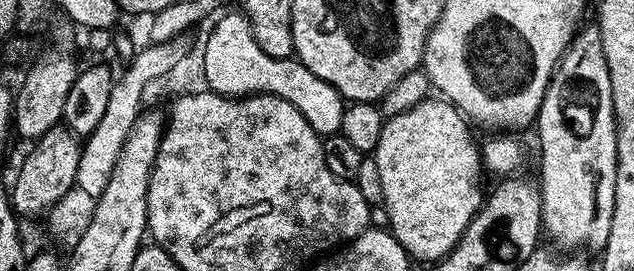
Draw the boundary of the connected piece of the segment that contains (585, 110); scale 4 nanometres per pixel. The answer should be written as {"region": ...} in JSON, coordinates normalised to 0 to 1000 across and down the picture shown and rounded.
{"region":[[[938,92],[920,100],[893,170],[847,406],[844,472],[853,524],[853,834],[858,863],[868,867],[885,911],[931,911],[946,930],[964,860],[964,801],[970,771],[973,539],[968,387],[962,369],[964,284],[957,269],[957,210],[951,210],[945,107]]]}

